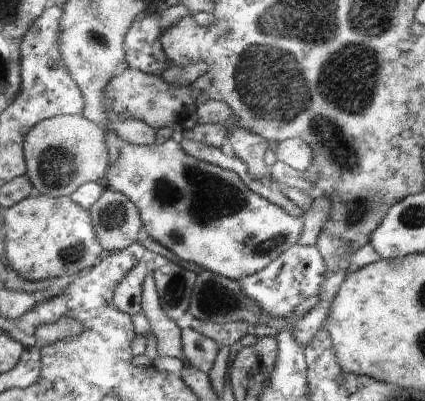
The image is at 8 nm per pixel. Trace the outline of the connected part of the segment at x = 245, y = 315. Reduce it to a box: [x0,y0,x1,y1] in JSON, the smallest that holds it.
[137,227,277,346]

